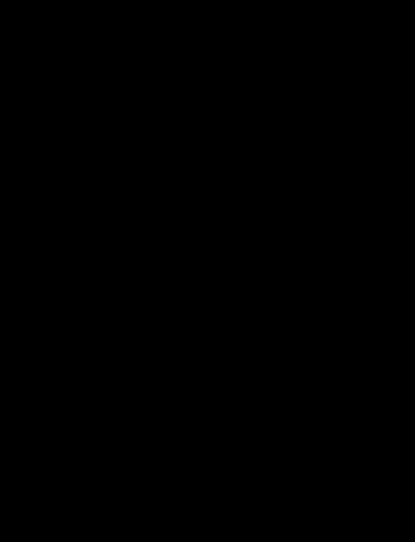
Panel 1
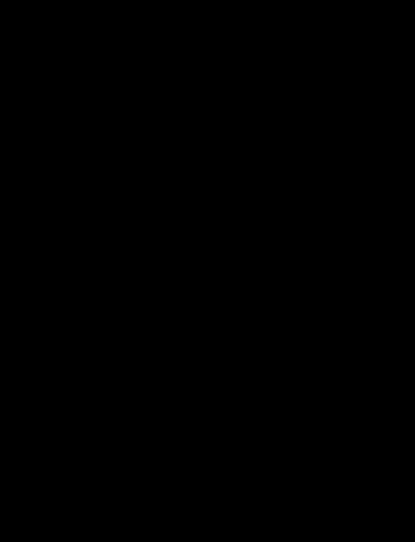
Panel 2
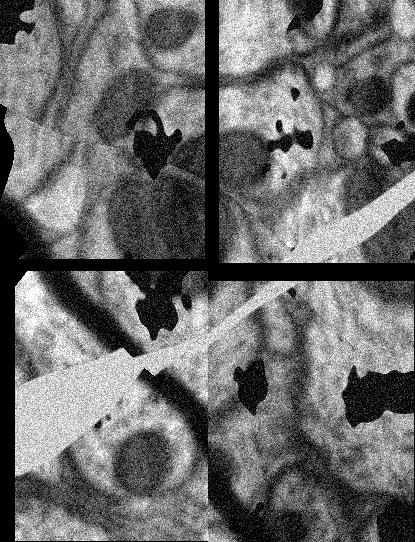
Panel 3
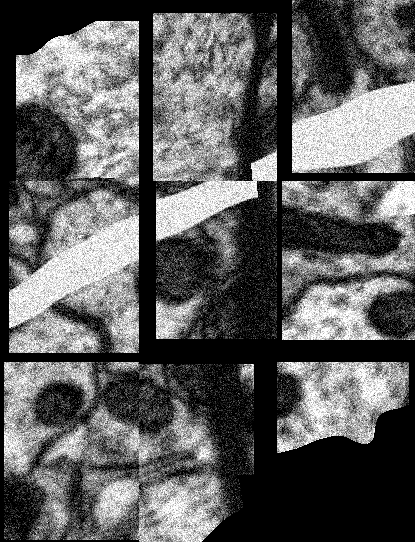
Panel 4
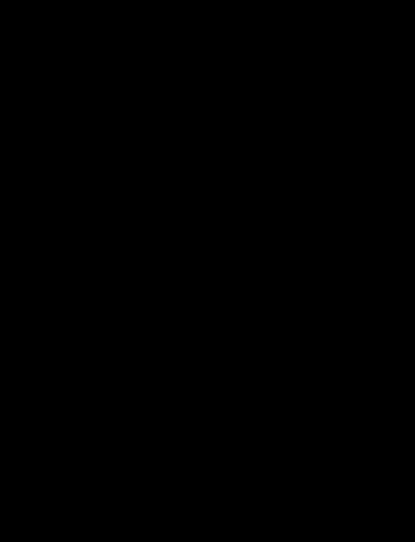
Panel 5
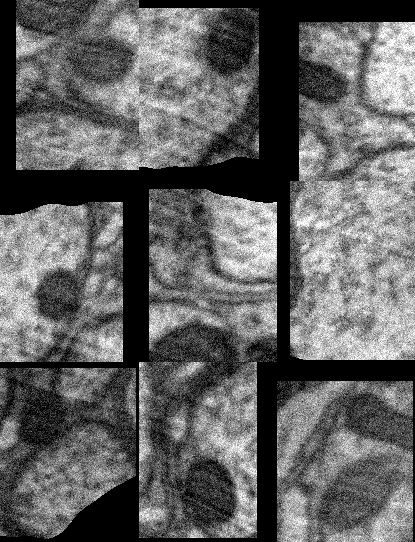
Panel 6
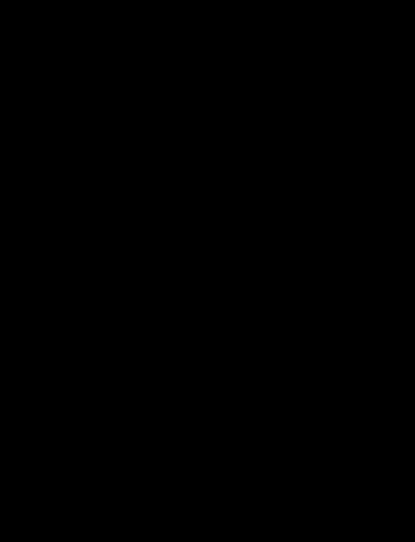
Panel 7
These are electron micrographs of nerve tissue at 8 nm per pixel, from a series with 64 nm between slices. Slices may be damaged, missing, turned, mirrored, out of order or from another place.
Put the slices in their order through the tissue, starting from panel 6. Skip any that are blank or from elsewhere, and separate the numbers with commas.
6, 3, 4

